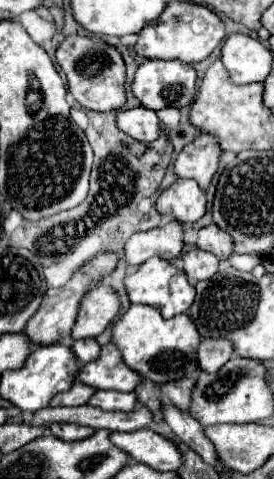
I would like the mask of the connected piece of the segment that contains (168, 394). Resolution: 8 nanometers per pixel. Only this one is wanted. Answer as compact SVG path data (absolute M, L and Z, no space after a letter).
M184 376L182 380L170 382L170 384L162 384L162 400L174 404L176 408L180 408L182 412L186 412L190 408L190 392L194 388L194 380Z

